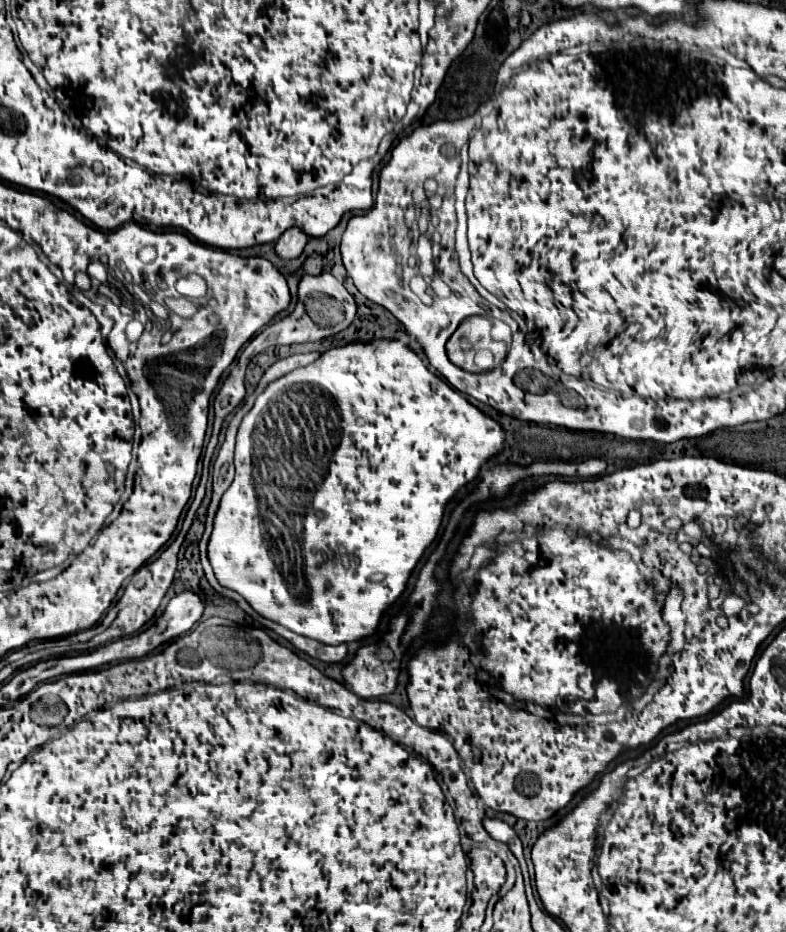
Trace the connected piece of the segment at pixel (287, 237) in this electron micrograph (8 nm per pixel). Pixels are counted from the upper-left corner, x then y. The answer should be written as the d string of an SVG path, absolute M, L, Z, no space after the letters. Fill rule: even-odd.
M289 228L289 230L283 232L281 238L277 240L275 250L277 250L277 254L279 254L281 258L291 260L291 258L297 258L297 256L303 252L307 240L309 240L309 236L307 236L303 230L299 230L299 228Z

